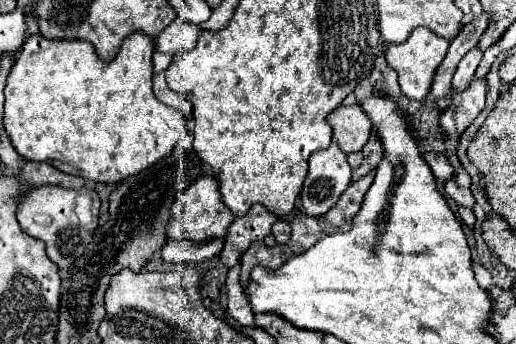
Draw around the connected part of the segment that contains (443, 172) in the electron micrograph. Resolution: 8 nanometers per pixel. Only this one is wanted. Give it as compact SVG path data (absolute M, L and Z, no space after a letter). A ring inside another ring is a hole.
M426 153L424 155L426 163L430 165L432 173L436 179L440 181L448 181L450 177L454 177L454 167L450 165L450 161L444 157L444 155L438 155L438 153Z

